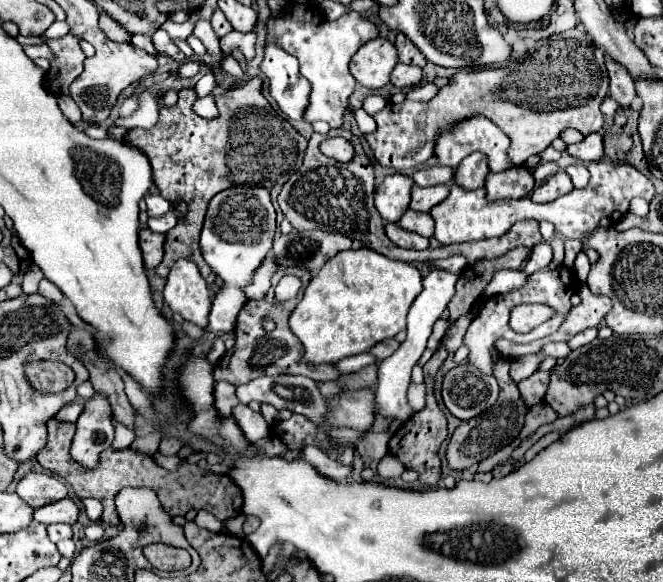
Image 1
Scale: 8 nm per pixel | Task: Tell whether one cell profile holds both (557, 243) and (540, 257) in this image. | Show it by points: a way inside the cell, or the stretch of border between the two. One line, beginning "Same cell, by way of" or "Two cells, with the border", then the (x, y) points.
Two cells, with the border (548, 267), (553, 257), (552, 248), (549, 244), (549, 241)

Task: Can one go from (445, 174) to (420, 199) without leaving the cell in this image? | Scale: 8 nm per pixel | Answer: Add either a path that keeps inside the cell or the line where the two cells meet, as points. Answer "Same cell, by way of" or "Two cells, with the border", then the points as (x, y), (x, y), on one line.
Two cells, with the border (414, 185), (426, 188), (435, 187), (439, 184), (451, 184)

